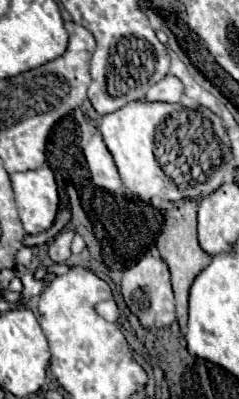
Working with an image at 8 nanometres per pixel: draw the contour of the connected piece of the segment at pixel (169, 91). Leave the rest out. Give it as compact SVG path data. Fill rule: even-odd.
M167 74L163 80L159 80L147 94L145 94L145 100L151 100L151 102L181 102L181 96L183 96L183 82L173 76L173 74Z

